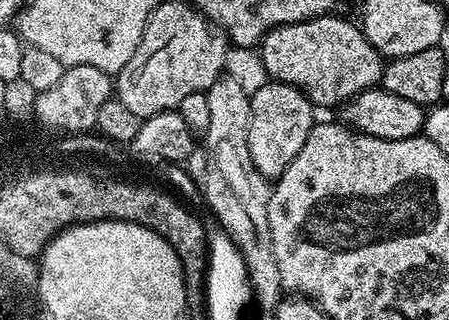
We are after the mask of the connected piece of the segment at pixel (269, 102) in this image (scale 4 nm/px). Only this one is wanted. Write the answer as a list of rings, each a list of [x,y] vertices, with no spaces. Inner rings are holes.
[[[265,80],[265,85],[260,85],[251,90],[250,96],[250,123],[248,124],[248,146],[250,159],[254,159],[254,167],[263,177],[275,179],[280,177],[286,167],[302,151],[302,143],[310,135],[314,118],[314,106],[302,90],[281,81]]]

